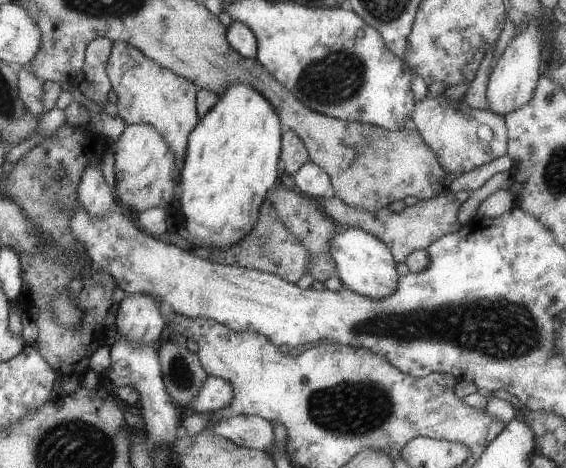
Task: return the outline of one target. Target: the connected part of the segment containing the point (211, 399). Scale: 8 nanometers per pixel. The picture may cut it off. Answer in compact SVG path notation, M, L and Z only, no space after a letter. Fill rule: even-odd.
M208 376L201 385L197 397L187 406L194 413L216 412L226 408L233 400L234 389L225 379Z

